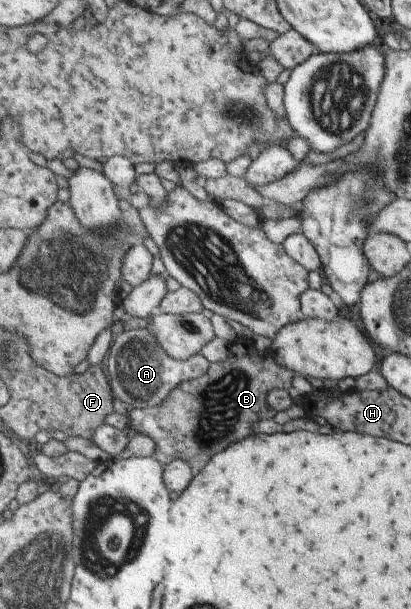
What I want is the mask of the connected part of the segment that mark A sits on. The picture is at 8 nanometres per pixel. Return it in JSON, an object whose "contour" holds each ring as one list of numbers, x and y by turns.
{"contour":[[148,328,131,329,114,337,106,356,114,399,131,406,132,410,162,404,182,382,204,376,211,366,202,352,188,360,172,358]]}

